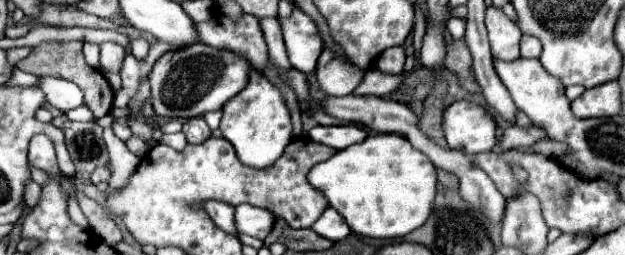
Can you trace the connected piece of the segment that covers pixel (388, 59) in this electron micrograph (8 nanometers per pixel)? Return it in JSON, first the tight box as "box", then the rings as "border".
{"box":[376,46,404,76],"border":[[[392,46],[388,50],[384,50],[378,60],[376,60],[376,68],[384,74],[392,74],[392,76],[398,76],[404,72],[404,48],[402,46]]]}

